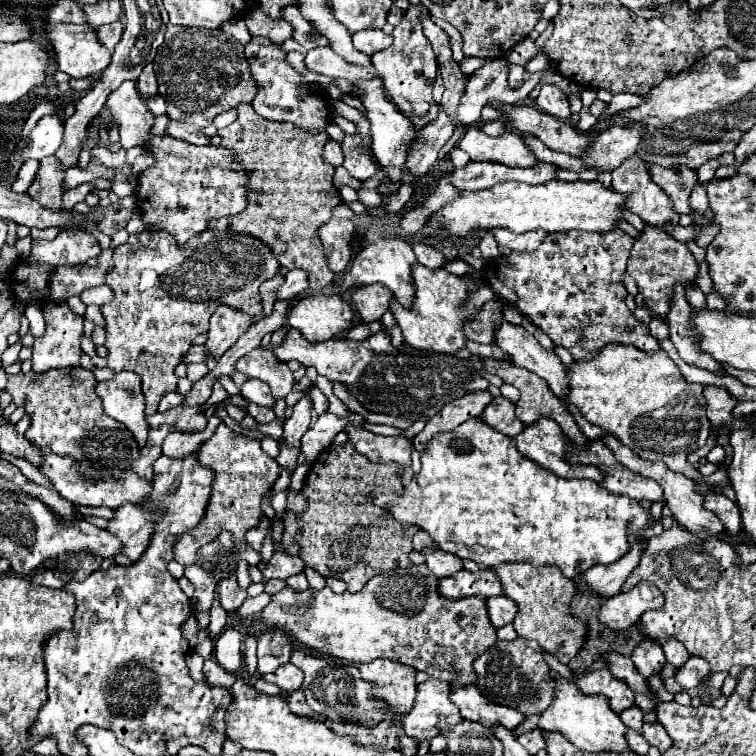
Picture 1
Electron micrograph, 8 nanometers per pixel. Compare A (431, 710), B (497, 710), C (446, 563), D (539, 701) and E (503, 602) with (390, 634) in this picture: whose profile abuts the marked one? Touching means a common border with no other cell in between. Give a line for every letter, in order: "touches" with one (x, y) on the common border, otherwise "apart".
A: touches (440, 679)
B: touches (461, 683)
C: touches (431, 571)
D: touches (476, 658)
E: touches (488, 616)

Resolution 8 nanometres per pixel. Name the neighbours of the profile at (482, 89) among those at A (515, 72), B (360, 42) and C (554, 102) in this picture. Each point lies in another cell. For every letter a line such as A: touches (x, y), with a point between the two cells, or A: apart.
A: touches (508, 82)
B: apart
C: touches (558, 87)

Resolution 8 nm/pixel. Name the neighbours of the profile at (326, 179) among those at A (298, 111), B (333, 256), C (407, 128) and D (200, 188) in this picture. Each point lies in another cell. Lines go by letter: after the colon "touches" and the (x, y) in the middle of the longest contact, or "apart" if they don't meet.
A: touches (276, 121)
B: touches (323, 249)
C: apart
D: touches (246, 186)

